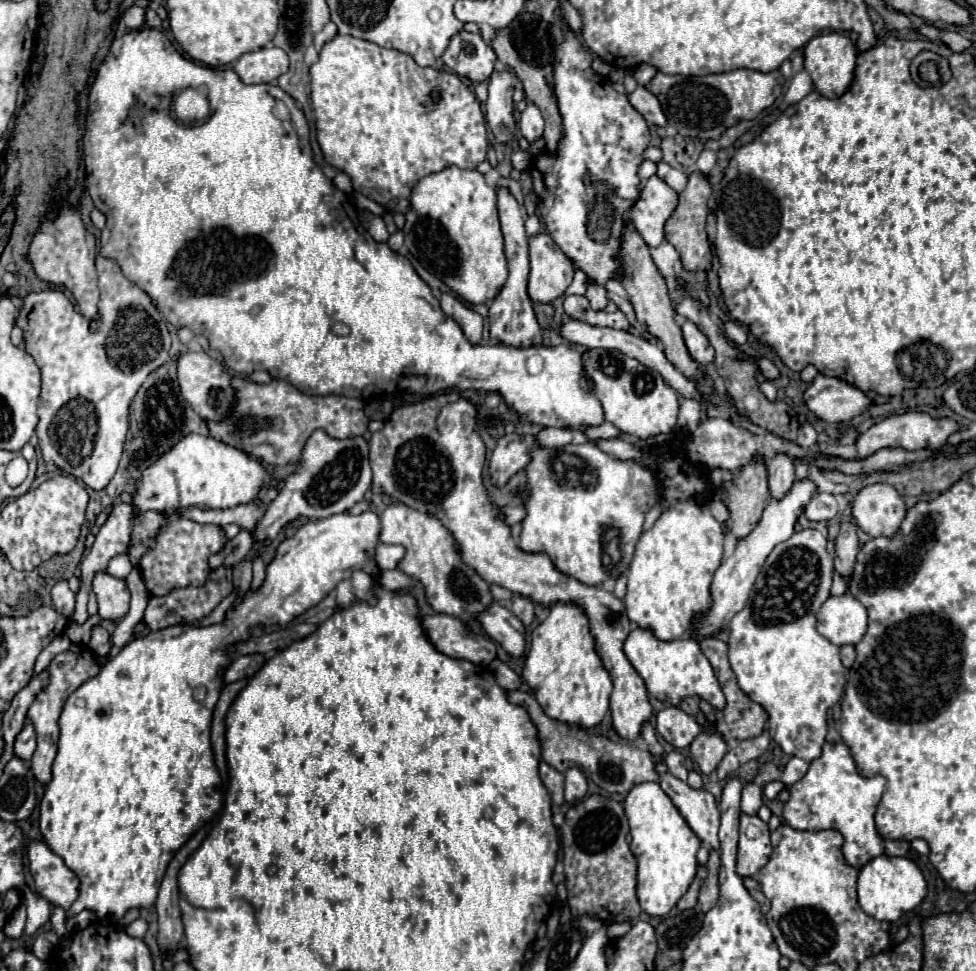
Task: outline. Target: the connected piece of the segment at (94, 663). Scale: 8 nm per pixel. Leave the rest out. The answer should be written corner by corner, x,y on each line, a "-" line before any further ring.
70,645
68,651
62,651
58,653
50,667
50,683
44,691
40,691
40,695
34,699
34,703
30,705
28,709
28,717
36,729
36,741
38,741
38,747
32,755
32,761
30,761
30,771
34,773
34,777
42,783
42,785
48,785
50,779
52,779
52,773
50,773
50,767
52,767
52,761
56,757
56,743
58,743
58,717
62,713
62,707
66,703
66,699
82,685
86,683
88,679
96,677
100,673
100,665
98,665
98,659
94,657
94,653
86,647
86,645

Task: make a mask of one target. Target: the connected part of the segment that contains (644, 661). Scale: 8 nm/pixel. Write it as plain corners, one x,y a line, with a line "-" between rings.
636,627
630,631
630,635
624,641
624,653
628,661
634,665
634,669
640,673
640,677
644,679
646,689
652,695
656,695
660,701
678,705
682,697
690,695
690,697
706,699
718,709
724,707
724,693
720,691
718,679
694,639
686,637
674,641
660,641
652,635
650,629

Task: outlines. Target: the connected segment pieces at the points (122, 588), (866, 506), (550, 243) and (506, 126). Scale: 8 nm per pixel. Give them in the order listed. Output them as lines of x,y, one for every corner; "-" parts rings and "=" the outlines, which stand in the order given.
96,575
92,591
98,601
100,619
120,621
130,609
130,591
122,579
112,579
112,575
=
874,483
860,489
852,501
852,517
870,537
894,535
896,527
904,521
904,511
904,499
892,485
884,483
=
538,233
530,239
528,297
532,303
550,303
562,297
572,283
572,275
572,261
560,251
550,235
=
494,73
488,85
488,101
486,101
486,121
494,133
496,143
508,145
516,133
514,121
514,101
512,101
512,75
510,73

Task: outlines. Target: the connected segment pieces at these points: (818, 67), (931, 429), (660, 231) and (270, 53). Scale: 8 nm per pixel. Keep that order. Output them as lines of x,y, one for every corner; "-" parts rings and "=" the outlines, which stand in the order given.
826,33
826,35
816,35
814,39
810,39
804,47
804,69
810,73
814,81
814,89
830,99
840,97
848,89
848,83
852,83
856,55
858,55
856,47
846,35
=
908,411
902,415
890,415
884,421
872,425
866,433
862,433
856,441
856,449
860,457
872,455
872,451
878,451
880,447
904,447
904,449
920,449
920,447
932,447
938,449
946,443
948,435
958,431
958,423
950,417
932,417
928,413
918,413
918,411
=
652,175
640,189
636,203
630,207
630,217
634,227
650,247
666,241
664,223
676,209
676,203
678,193
668,187
658,175
=
266,45
240,55
240,59
234,63
234,71
248,85
274,83
288,71
288,55
276,45

